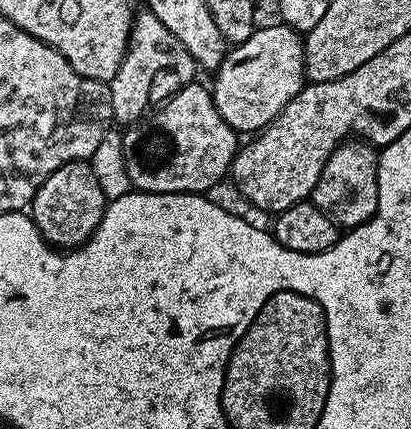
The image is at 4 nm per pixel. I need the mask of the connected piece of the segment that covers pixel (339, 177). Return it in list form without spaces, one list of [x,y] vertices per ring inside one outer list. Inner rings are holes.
[[[350,139],[334,149],[331,159],[319,175],[319,183],[313,189],[313,205],[322,209],[338,226],[346,230],[356,229],[367,223],[377,213],[379,203],[379,175],[377,159],[379,153],[368,141]]]

